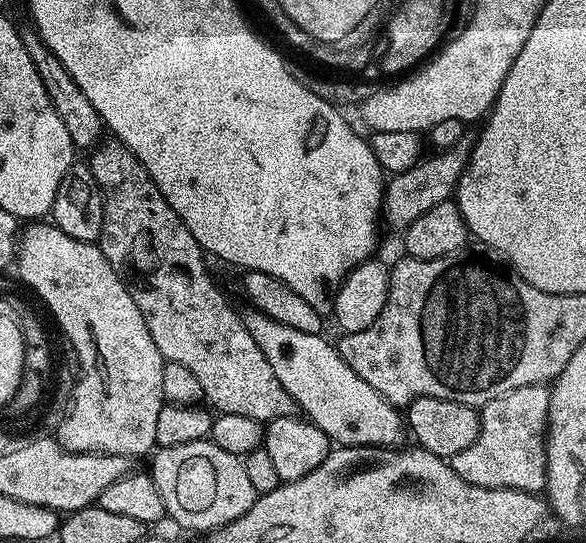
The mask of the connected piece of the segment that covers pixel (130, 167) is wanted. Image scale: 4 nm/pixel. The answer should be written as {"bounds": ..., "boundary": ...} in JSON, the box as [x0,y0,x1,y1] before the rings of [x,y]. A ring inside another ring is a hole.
{"bounds":[89,142,297,425],"boundary":[[[104,142],[89,155],[91,172],[103,194],[103,224],[97,246],[105,253],[109,265],[113,265],[115,272],[123,279],[131,299],[137,301],[137,309],[141,309],[145,317],[153,345],[157,345],[166,362],[185,365],[185,369],[191,370],[193,377],[201,381],[203,399],[216,412],[253,417],[264,425],[272,419],[295,415],[297,408],[293,397],[285,393],[281,381],[277,381],[277,376],[273,374],[269,361],[265,361],[265,353],[257,349],[257,341],[253,341],[249,329],[243,324],[243,315],[231,308],[230,301],[211,280],[211,275],[207,272],[205,252],[193,233],[189,233],[181,217],[173,213],[161,189],[157,189],[157,181],[149,177],[145,165],[137,161],[135,154],[124,143],[110,142]]]}

